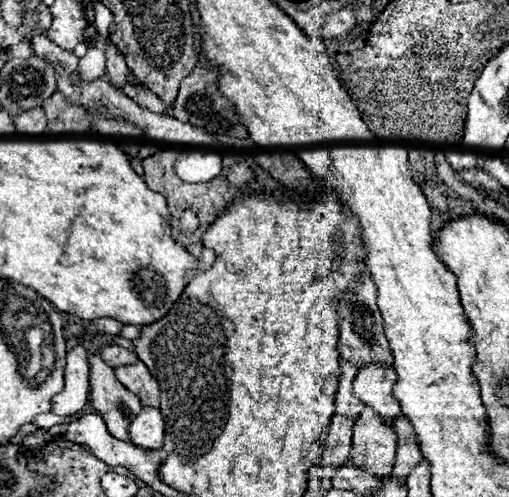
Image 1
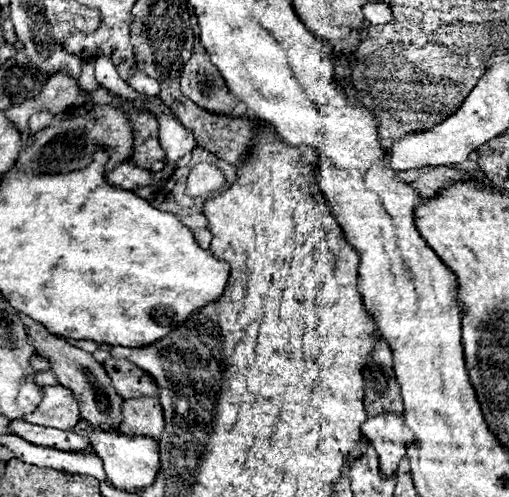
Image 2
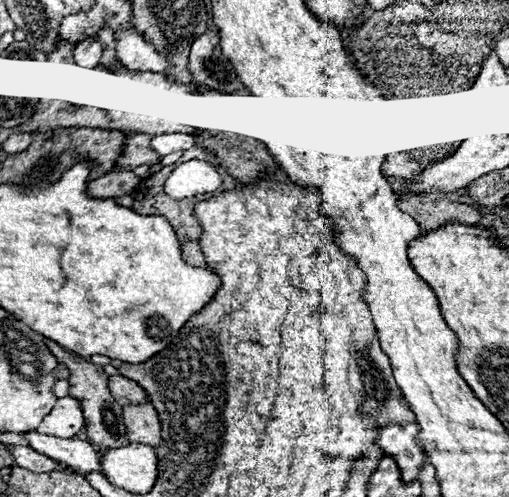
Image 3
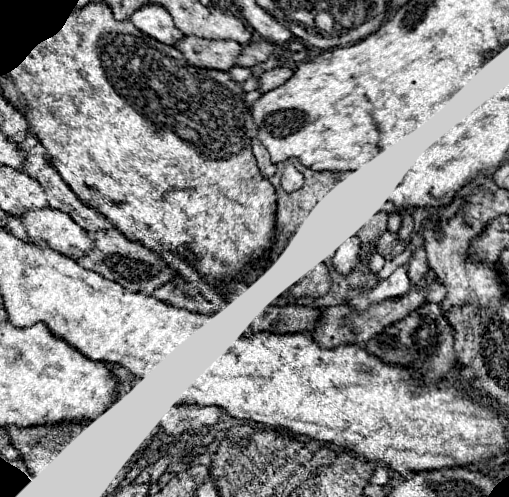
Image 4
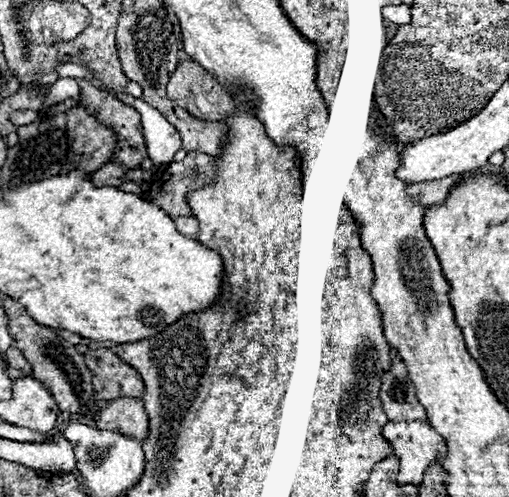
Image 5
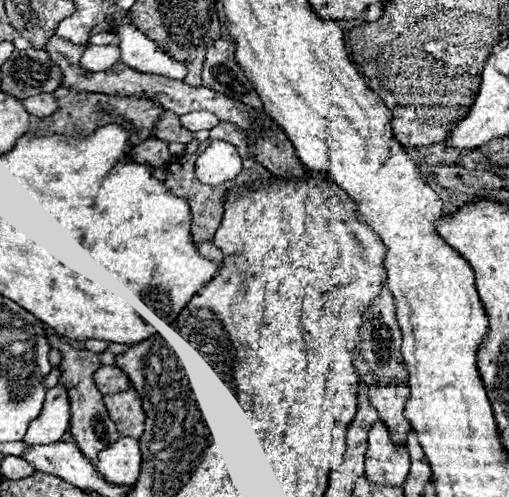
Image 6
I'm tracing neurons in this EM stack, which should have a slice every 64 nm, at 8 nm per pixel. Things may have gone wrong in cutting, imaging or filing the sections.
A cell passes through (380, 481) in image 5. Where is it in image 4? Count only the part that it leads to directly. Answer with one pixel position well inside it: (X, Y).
(11, 191)

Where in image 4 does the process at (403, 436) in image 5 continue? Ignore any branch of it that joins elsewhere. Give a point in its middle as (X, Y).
(61, 234)

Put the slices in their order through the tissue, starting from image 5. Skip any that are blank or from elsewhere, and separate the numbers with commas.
5, 2, 3, 6, 1, 4

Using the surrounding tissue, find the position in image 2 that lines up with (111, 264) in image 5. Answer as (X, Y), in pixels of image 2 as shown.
(123, 271)

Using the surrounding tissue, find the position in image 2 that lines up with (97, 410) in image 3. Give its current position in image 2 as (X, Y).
(94, 399)

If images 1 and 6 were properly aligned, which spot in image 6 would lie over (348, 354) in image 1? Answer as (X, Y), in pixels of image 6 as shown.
(362, 357)

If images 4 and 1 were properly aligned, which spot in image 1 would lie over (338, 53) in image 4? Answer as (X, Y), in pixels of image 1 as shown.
(53, 299)

